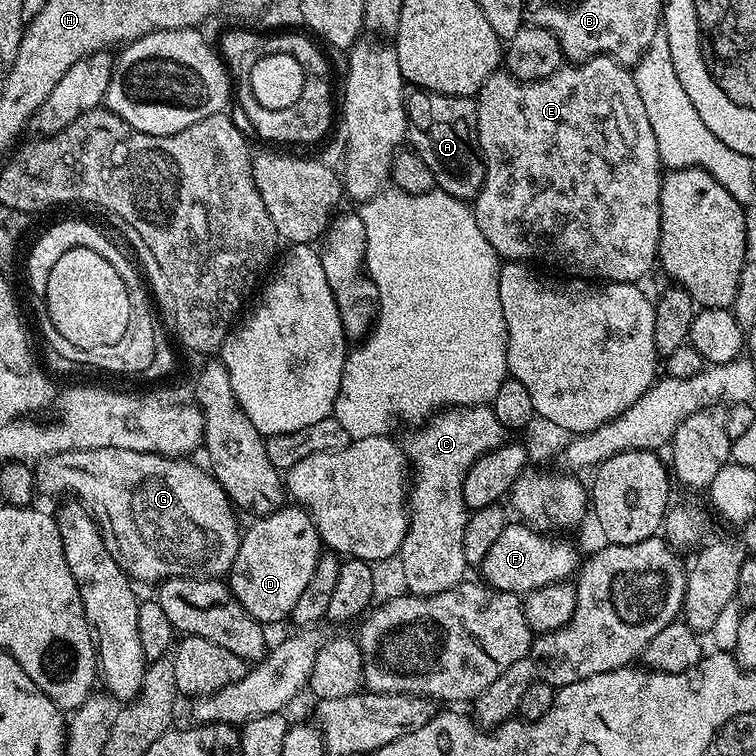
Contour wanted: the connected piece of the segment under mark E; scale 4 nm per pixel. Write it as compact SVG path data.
M605 54L603 56L592 56L588 60L569 63L563 68L559 68L554 74L550 74L541 80L520 80L507 70L498 70L490 78L486 78L486 82L480 88L480 91L476 93L474 99L476 101L476 133L480 139L480 159L484 162L484 181L480 187L480 193L476 195L474 211L478 222L478 230L482 230L482 235L485 236L486 242L490 242L490 246L494 246L497 256L508 262L531 262L536 266L545 264L548 267L545 269L555 270L568 278L587 278L593 282L611 282L614 284L635 284L643 281L643 276L652 267L654 269L657 267L660 254L660 181L662 179L662 163L658 142L655 141L653 127L650 126L650 121L646 116L646 109L642 104L638 86L635 85L635 78L625 65L619 64L618 61Z

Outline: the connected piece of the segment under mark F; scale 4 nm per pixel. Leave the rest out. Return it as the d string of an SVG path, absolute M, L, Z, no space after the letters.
M523 522L515 523L505 523L502 534L494 542L494 546L490 546L484 561L478 565L478 572L484 575L481 576L483 583L489 588L527 594L547 584L567 581L577 571L582 556L576 553L576 548L570 541L564 540L568 538L537 532Z

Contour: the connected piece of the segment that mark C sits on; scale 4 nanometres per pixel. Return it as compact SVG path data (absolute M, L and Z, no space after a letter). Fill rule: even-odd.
M475 404L472 408L446 408L437 411L404 444L405 457L409 465L416 467L416 477L411 477L408 490L409 519L407 536L403 539L398 553L402 566L405 588L414 596L433 596L455 588L465 579L464 571L469 571L466 554L462 554L462 534L466 534L466 522L470 509L464 501L464 479L482 454L500 448L506 442L506 430L488 404Z

